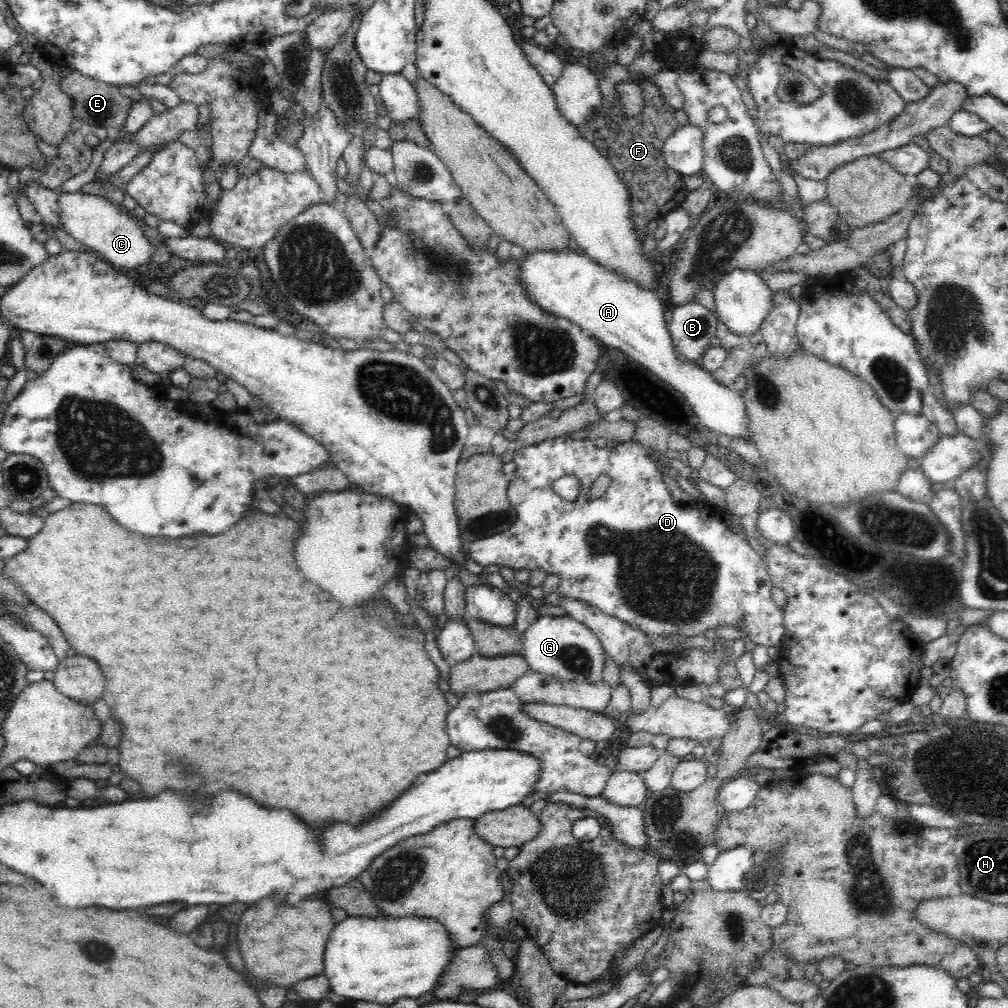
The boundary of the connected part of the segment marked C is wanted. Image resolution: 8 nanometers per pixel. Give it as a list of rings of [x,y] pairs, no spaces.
[[[78,192],[63,193],[58,198],[62,228],[81,245],[95,250],[112,268],[121,271],[136,270],[151,264],[156,246],[148,239],[138,221],[123,213],[102,196]]]

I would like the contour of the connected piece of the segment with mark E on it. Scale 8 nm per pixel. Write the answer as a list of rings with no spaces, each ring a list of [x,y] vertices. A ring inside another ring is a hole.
[[[76,71],[61,77],[59,86],[61,91],[67,94],[73,102],[71,110],[73,118],[80,121],[85,130],[91,127],[120,129],[122,124],[126,122],[131,100],[120,92],[119,87],[109,83],[101,83]]]

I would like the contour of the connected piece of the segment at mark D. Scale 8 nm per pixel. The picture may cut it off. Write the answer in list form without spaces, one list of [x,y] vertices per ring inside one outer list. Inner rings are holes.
[[[566,435],[546,439],[539,443],[515,450],[513,462],[516,465],[516,470],[514,470],[512,478],[508,482],[507,496],[508,502],[516,511],[516,522],[508,530],[504,530],[504,532],[500,532],[498,535],[467,543],[469,556],[473,560],[474,569],[478,569],[479,567],[486,568],[496,564],[498,567],[506,566],[511,568],[515,573],[521,571],[530,573],[534,572],[534,570],[542,570],[546,574],[558,576],[560,582],[558,589],[560,599],[572,599],[572,601],[586,603],[588,606],[595,607],[609,616],[618,618],[618,620],[644,631],[649,636],[666,636],[666,634],[671,632],[694,636],[702,631],[704,632],[704,630],[712,629],[718,624],[733,624],[738,628],[737,621],[744,618],[743,620],[745,620],[745,626],[749,630],[749,640],[752,645],[764,644],[766,647],[773,646],[778,648],[782,640],[782,634],[784,634],[783,610],[780,610],[774,604],[770,596],[770,589],[773,586],[766,576],[766,567],[762,556],[748,544],[743,536],[734,534],[726,528],[724,522],[721,520],[721,513],[718,509],[711,509],[704,505],[703,502],[691,504],[687,500],[676,499],[670,493],[670,490],[668,490],[664,470],[661,467],[656,467],[650,461],[647,455],[648,451],[649,448],[640,446],[637,442],[633,442],[633,439],[620,443],[618,447],[609,450],[608,447],[596,447],[593,439],[584,437],[574,439],[566,437]],[[604,473],[608,473],[612,479],[610,489],[602,498],[590,500],[590,496],[588,496],[590,487]],[[566,476],[574,476],[578,481],[578,486],[580,486],[578,498],[574,502],[564,500],[564,498],[560,497],[560,494],[556,494],[554,491],[554,482]]]

